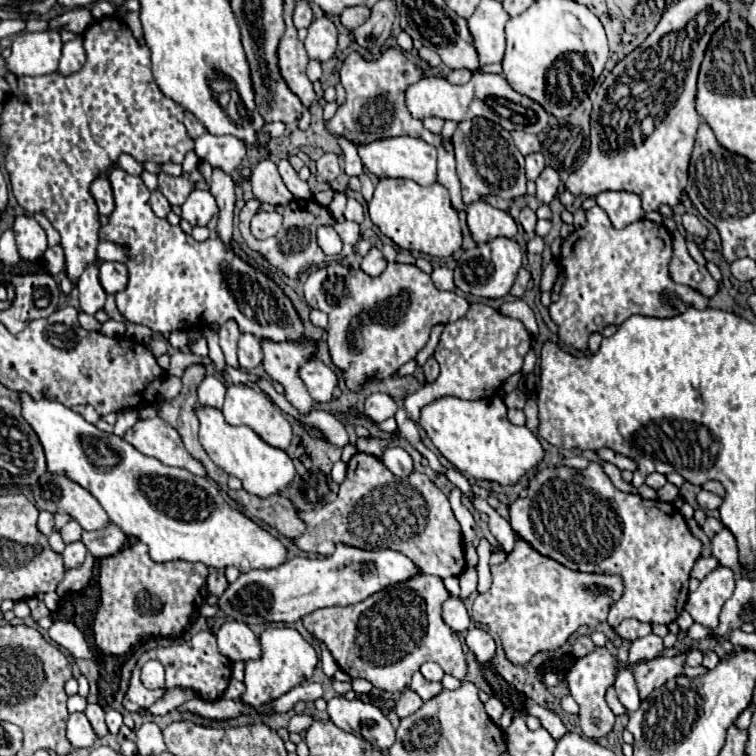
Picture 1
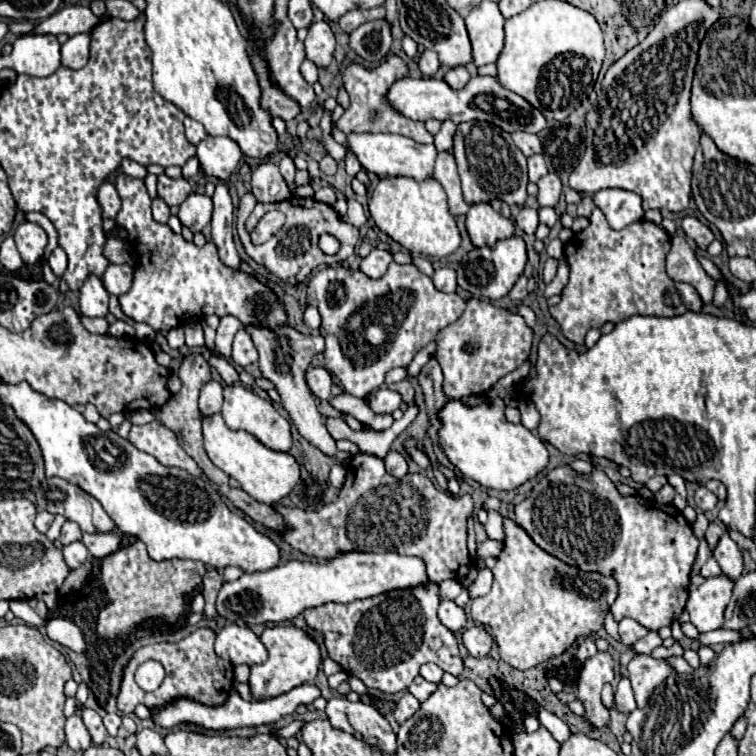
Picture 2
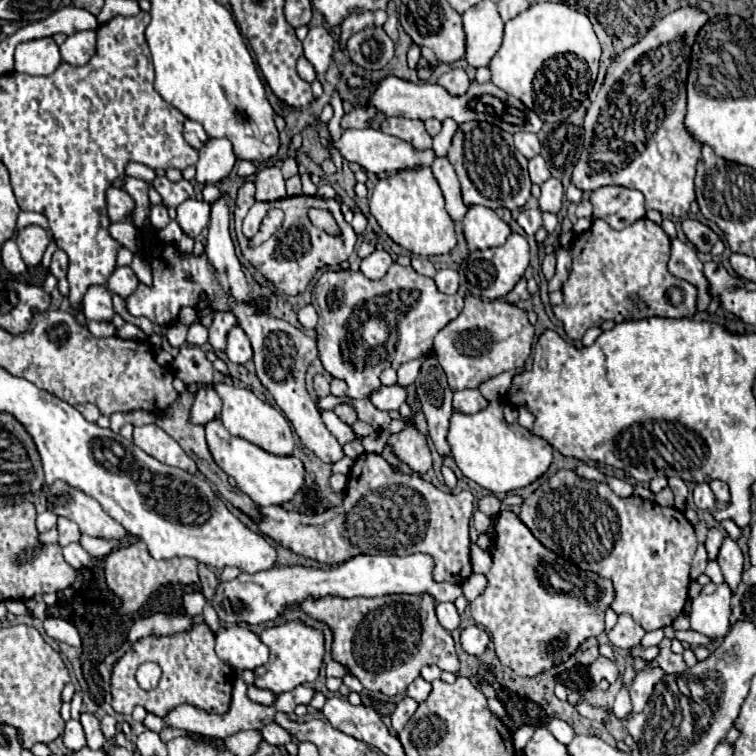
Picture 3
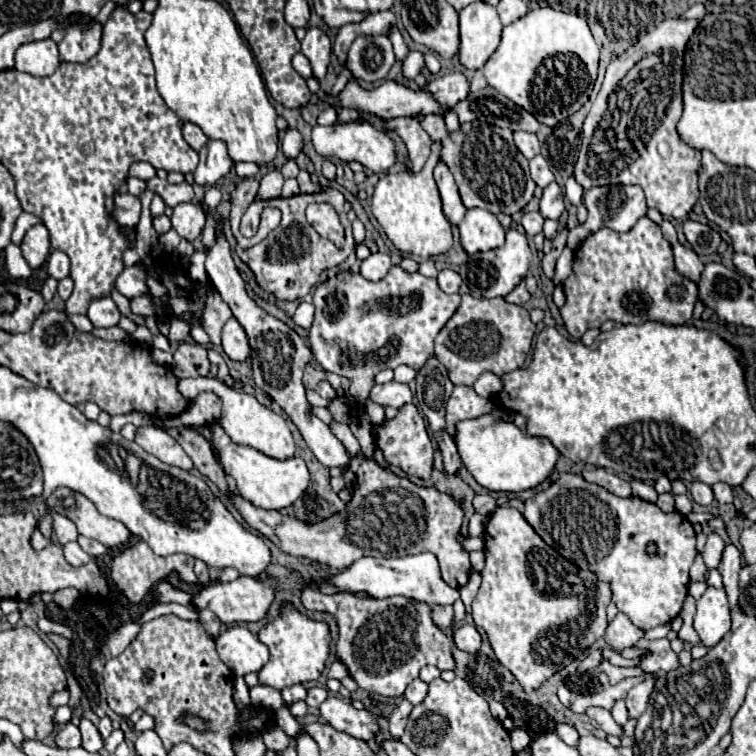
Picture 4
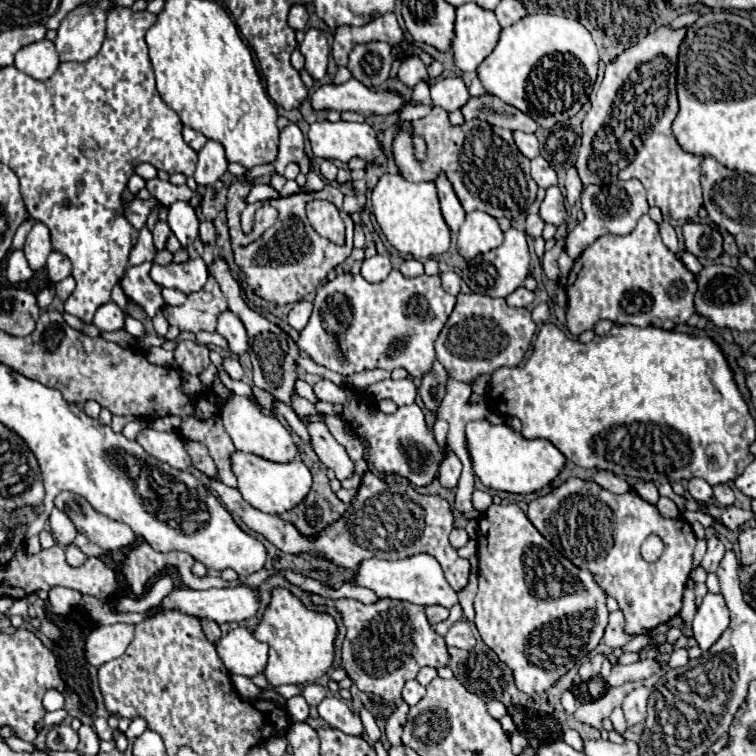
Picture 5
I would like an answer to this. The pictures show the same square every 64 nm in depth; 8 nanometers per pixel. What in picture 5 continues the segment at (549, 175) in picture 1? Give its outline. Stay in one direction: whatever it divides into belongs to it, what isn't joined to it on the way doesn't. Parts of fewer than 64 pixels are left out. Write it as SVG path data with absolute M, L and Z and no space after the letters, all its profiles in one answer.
M552 186L546 190L546 196L540 204L540 216L544 222L550 222L554 226L560 226L564 222L566 208L564 208L564 198L562 198L558 186Z

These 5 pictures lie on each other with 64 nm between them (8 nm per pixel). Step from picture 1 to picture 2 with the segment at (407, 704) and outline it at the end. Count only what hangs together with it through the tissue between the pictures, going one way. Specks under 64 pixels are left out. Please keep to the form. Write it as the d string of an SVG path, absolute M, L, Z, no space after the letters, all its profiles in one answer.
M404 692L404 696L398 700L396 710L394 710L394 718L396 718L396 722L402 724L402 722L408 720L418 708L420 708L420 702L418 702L410 692Z

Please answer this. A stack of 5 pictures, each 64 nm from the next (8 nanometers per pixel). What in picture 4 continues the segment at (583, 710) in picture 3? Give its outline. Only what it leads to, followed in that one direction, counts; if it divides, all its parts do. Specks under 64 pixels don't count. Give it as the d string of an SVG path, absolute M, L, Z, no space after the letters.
M590 706L590 708L586 710L586 716L588 716L588 718L592 718L596 724L600 724L600 726L602 726L602 730L604 730L606 734L610 734L610 736L620 736L622 728L614 722L614 718L612 718L610 710Z

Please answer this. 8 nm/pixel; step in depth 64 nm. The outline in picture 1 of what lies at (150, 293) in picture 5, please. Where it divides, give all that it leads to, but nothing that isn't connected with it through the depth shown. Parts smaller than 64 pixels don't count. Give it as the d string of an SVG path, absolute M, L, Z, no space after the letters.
M100 262L100 284L106 294L116 294L126 288L128 270L122 262Z

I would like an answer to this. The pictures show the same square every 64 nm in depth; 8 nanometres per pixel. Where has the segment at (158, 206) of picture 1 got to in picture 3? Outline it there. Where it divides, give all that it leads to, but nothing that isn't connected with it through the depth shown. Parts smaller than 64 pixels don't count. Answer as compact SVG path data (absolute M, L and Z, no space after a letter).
M154 204L152 206L152 212L150 212L150 222L154 228L164 228L168 222L170 222L170 216L168 216L168 210L164 204Z

